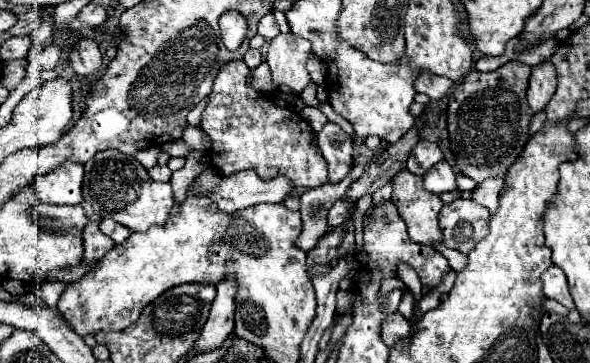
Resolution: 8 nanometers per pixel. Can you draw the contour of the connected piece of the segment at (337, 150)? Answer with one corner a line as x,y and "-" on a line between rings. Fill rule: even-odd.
327,122
317,134
319,148
329,166
329,182
341,182
353,168
353,140
337,124

